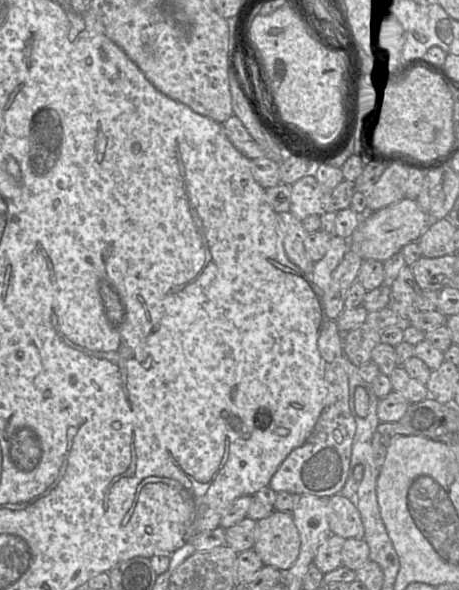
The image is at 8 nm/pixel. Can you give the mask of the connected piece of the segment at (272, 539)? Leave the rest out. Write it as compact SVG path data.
M274 510L257 521L252 549L264 565L285 573L297 560L300 551L300 535L292 514Z

